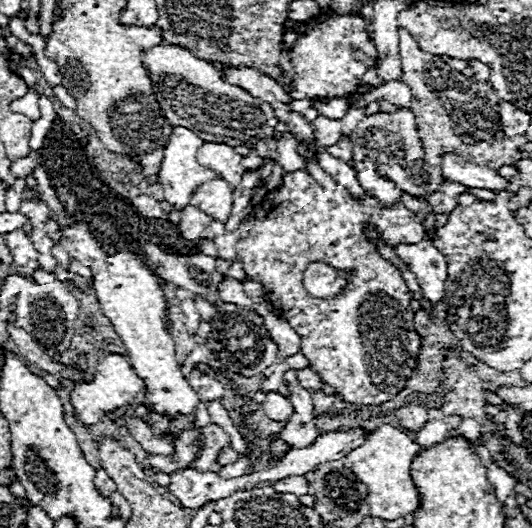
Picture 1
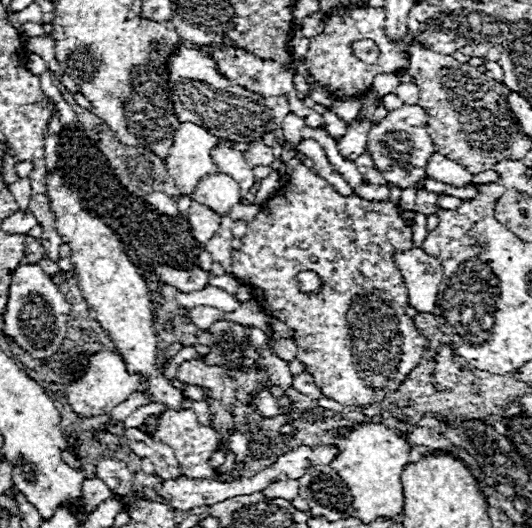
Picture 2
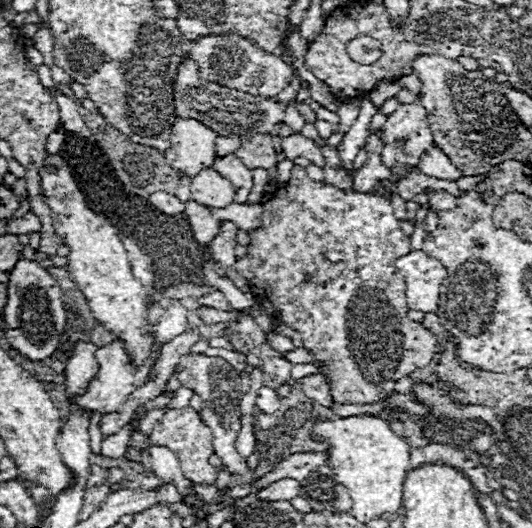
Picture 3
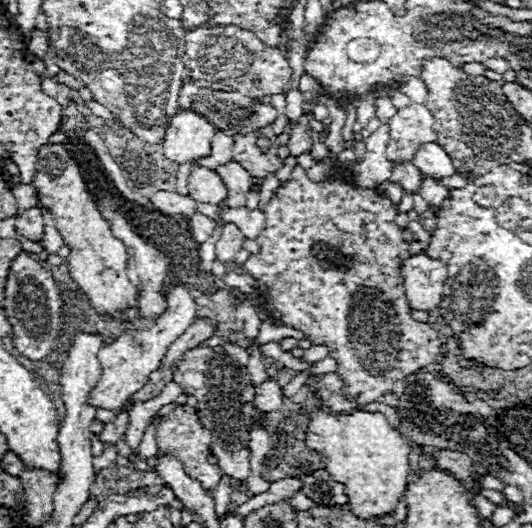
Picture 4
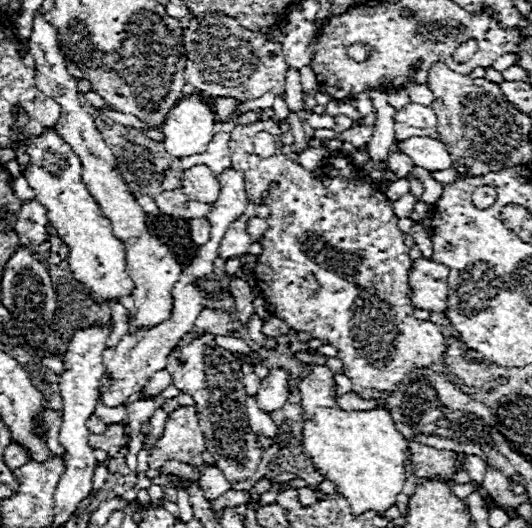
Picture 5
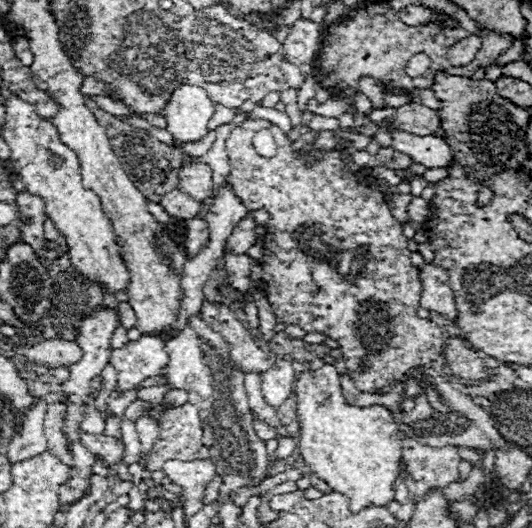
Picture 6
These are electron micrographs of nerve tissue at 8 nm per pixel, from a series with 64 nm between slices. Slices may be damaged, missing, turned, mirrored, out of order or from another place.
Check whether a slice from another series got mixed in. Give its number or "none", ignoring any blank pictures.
none

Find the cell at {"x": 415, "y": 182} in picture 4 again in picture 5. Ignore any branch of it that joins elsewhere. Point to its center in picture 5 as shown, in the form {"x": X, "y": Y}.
{"x": 402, "y": 167}

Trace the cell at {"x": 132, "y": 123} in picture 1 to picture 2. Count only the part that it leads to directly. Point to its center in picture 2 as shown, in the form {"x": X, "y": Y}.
{"x": 121, "y": 62}

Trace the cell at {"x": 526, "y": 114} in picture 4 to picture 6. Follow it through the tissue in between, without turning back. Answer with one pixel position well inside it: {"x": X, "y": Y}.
{"x": 521, "y": 93}

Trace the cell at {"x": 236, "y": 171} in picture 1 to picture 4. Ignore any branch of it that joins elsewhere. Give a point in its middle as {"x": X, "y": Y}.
{"x": 238, "y": 179}

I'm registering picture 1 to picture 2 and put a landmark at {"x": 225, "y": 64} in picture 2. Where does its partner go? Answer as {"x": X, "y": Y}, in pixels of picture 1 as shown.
{"x": 215, "y": 67}

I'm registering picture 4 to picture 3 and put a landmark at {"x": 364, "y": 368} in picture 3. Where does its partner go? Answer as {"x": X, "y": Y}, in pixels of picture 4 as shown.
{"x": 364, "y": 368}

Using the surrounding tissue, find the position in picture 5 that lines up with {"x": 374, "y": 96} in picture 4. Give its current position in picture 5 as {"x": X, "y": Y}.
{"x": 374, "y": 96}

